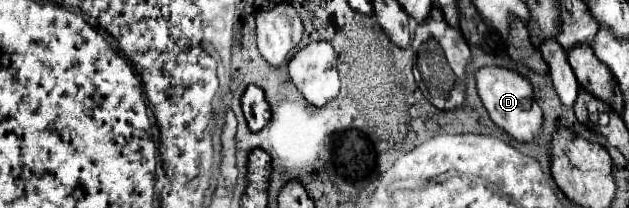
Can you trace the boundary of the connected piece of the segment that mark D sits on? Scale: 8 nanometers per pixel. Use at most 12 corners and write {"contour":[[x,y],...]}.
{"contour":[[477,71],[477,93],[495,125],[519,143],[543,133],[525,77]]}

